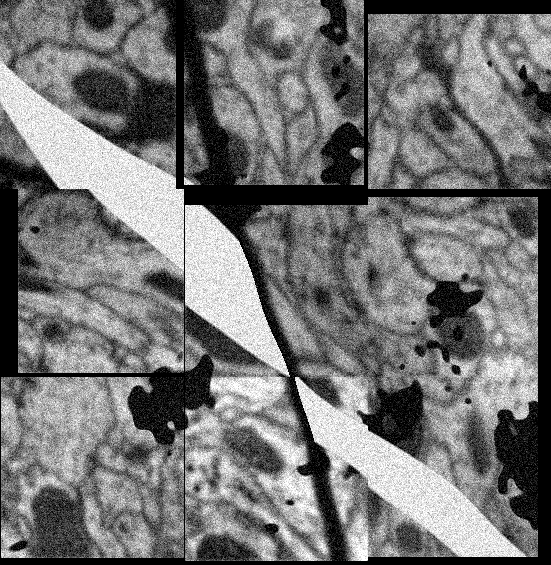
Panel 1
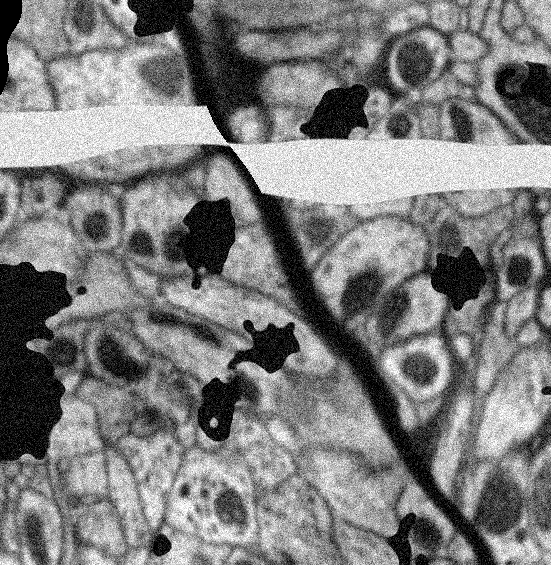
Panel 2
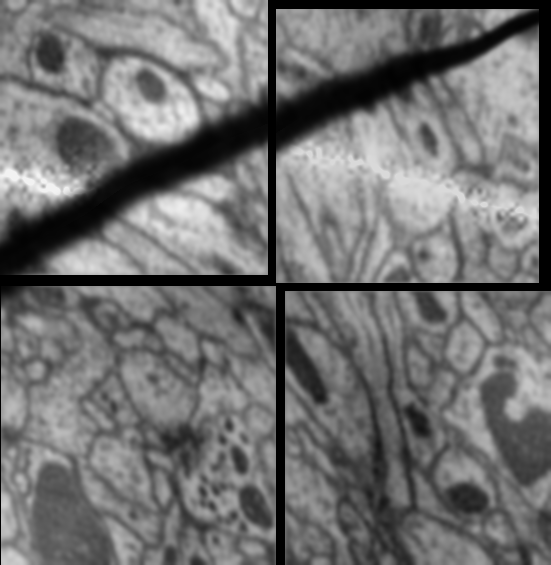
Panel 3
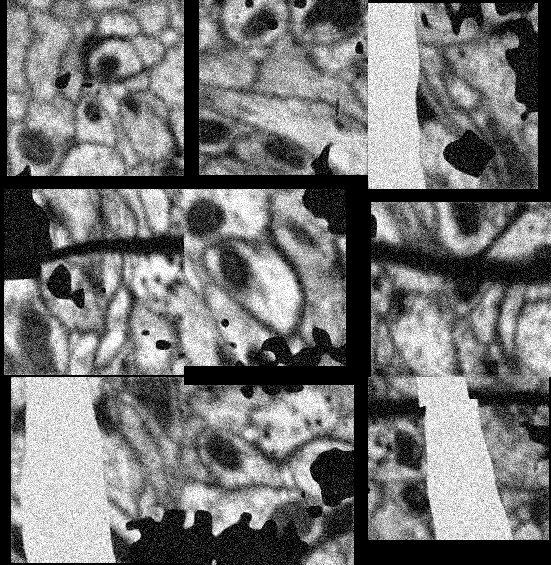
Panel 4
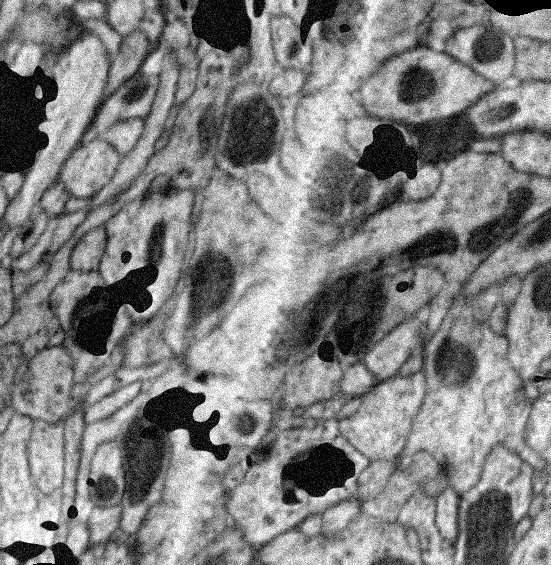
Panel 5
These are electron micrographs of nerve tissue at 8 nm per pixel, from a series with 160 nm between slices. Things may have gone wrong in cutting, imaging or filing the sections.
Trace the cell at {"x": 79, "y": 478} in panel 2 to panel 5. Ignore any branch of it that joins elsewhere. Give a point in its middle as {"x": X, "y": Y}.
{"x": 473, "y": 401}

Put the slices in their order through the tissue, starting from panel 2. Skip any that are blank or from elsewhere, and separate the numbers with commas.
2, 4, 3, 1, 5

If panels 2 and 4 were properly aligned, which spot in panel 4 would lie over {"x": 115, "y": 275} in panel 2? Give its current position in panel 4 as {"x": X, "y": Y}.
{"x": 262, "y": 73}

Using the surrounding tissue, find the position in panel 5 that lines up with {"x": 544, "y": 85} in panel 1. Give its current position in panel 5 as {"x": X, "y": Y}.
{"x": 27, "y": 55}

